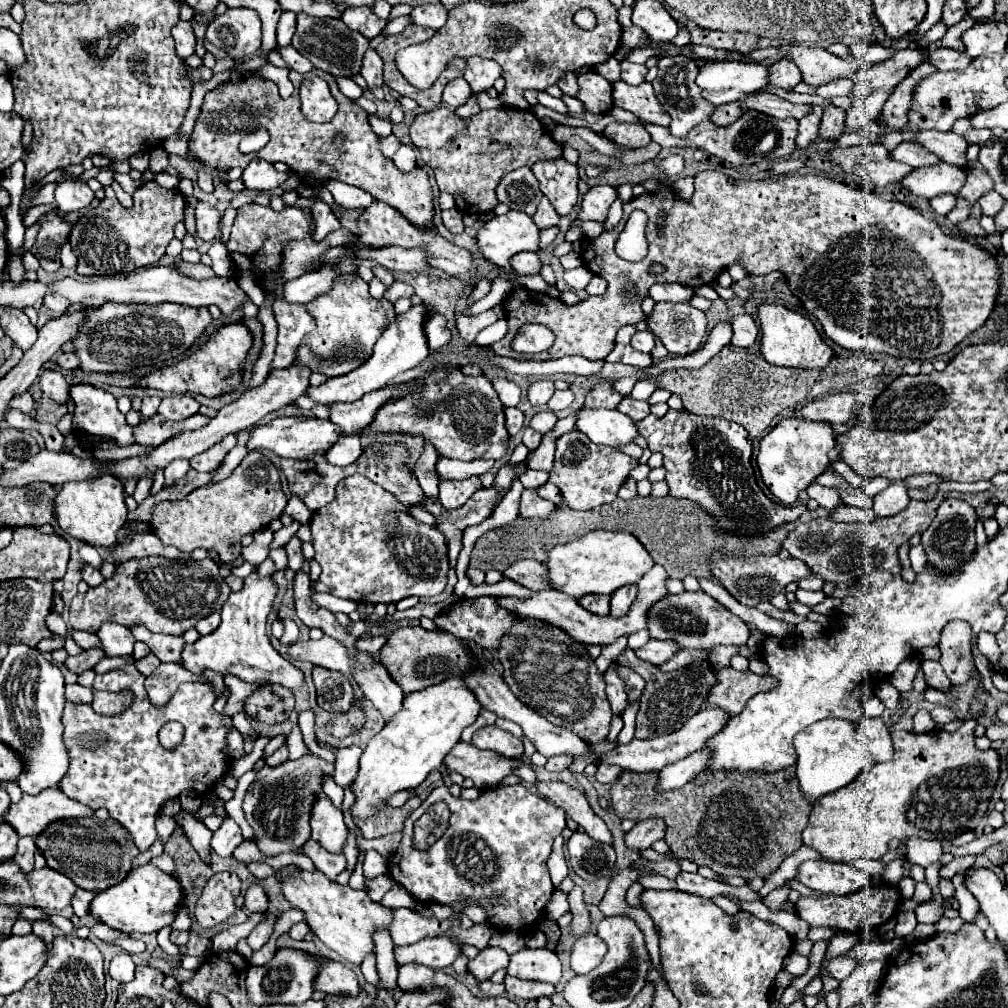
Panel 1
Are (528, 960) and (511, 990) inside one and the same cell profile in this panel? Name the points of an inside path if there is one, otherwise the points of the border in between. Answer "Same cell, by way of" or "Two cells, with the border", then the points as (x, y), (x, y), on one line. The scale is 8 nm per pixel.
Two cells, with the border (508, 974), (510, 974), (512, 977), (517, 977), (518, 979), (524, 981), (539, 981), (549, 983), (554, 986)

